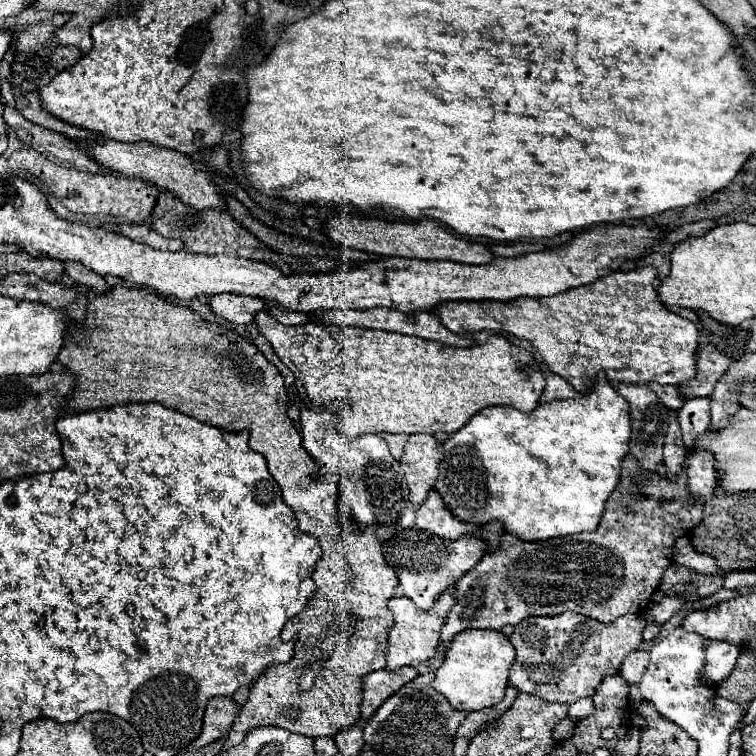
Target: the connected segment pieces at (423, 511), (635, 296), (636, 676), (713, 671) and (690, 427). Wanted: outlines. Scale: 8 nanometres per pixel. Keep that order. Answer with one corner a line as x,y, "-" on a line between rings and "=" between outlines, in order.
434,489
430,491
428,499
416,511
416,527
426,529
430,533
436,533
444,539
456,539
462,535
472,535
480,529
478,525
468,525
468,523
460,521
458,517
454,517
454,513
450,513
444,507
442,497
438,493
434,493
=
638,267
610,273
594,283
574,287
552,297
518,297
514,301
444,301
436,305
436,311
442,325
458,335
494,329
530,341
544,357
548,369
572,383
576,391
584,391
586,379
596,377
598,371
604,371
610,381
636,385
646,385
650,381
682,385
696,375
694,365
700,333
692,321
672,313
660,303
654,289
656,275
658,271
654,267
=
632,651
620,669
620,675
628,681
628,683
638,683
644,669
648,665
648,651
=
708,641
708,661
704,665
704,677
708,677
708,681
718,687
724,679
730,677
740,651
740,645
732,645
728,641
=
696,397
686,401
686,405
678,411
680,427
682,427
682,439
686,451
692,451
696,445
696,439
710,429
710,399

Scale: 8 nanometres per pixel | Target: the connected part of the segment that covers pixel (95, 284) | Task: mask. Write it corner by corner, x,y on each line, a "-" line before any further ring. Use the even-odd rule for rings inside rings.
66,261
64,263
64,273
74,281
74,283
82,283
82,285
90,285
94,289
94,293
104,293
106,291
106,281
94,273
94,271
88,271
82,263
76,263
76,261

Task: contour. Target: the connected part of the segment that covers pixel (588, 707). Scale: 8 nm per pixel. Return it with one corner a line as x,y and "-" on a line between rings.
580,699
580,701
576,701
576,703
570,705
568,717
570,717
572,721
580,721
580,719
592,715
592,711
594,711
594,703
592,703
592,699

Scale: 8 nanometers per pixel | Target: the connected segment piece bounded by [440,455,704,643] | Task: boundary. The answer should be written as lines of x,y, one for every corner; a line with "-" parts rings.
626,455
622,467
622,481
606,503
604,517
596,531
576,533
568,537
556,537
548,541
522,541
510,533
504,533
496,553
488,553
482,561
468,571
454,587
456,605
452,607
446,623
440,631
440,641
450,643
454,635
464,629
490,629
498,631
504,625
516,625
526,617
558,615
574,611
592,617
602,623
612,623
626,613
640,613
652,599
654,589
660,585
660,577
672,563
672,547
678,537
690,535
690,531
702,521
702,499
692,499
688,493
686,471
680,471
676,479
646,473
636,457

